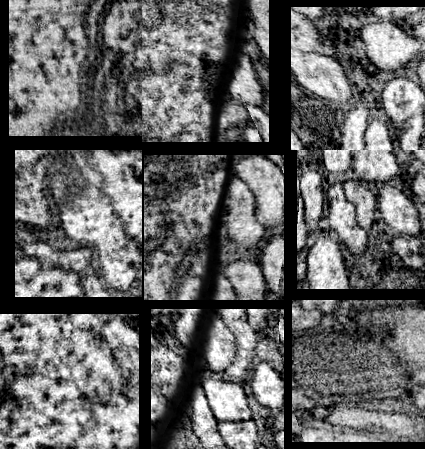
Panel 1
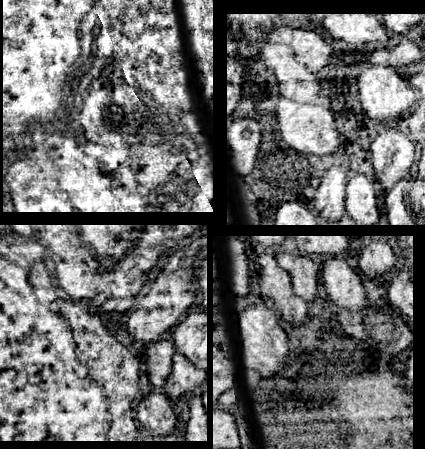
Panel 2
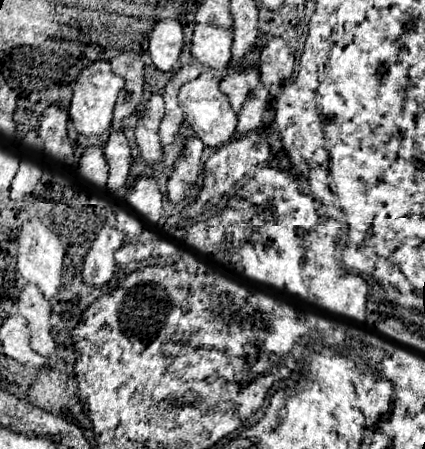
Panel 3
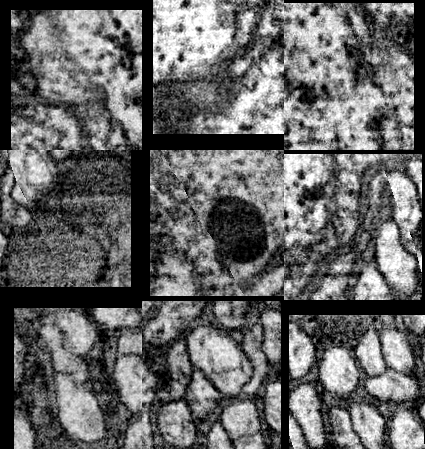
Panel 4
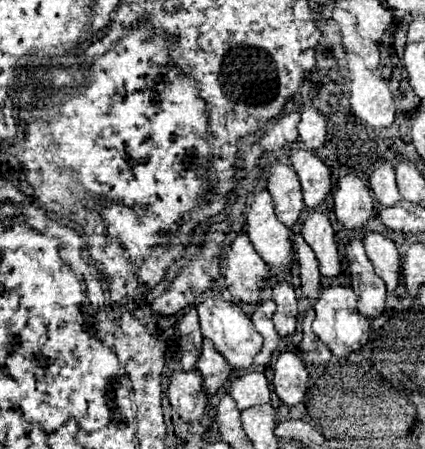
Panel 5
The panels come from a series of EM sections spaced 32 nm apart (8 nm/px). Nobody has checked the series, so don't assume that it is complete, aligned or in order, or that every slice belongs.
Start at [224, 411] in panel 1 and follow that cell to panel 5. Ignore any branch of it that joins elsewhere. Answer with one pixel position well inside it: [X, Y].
[252, 388]

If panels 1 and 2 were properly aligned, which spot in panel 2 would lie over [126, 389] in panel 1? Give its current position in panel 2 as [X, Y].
[77, 367]

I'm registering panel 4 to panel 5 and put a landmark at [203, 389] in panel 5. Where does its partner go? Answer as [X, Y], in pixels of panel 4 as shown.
[194, 420]

